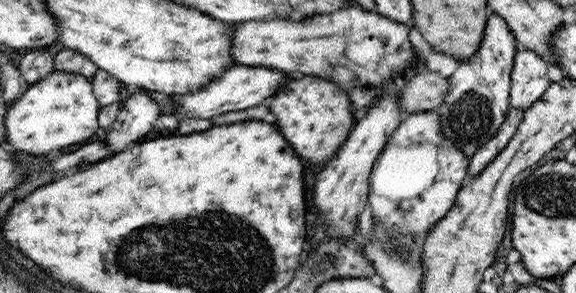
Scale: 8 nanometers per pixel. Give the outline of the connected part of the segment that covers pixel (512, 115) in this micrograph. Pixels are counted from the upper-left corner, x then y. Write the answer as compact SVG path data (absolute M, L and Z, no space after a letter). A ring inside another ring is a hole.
M511 106L509 112L506 121L502 127L499 127L498 133L485 145L479 146L479 149L470 157L469 177L481 174L493 159L505 149L506 145L511 142L514 134L517 133L525 111Z

